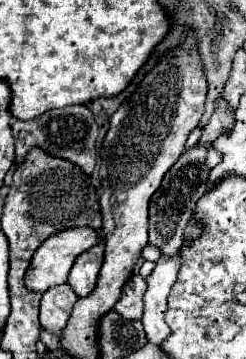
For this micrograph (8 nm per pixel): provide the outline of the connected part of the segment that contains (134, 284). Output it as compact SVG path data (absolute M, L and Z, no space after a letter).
M132 275L122 289L122 297L116 301L114 309L126 319L142 317L142 295L146 291L146 281L140 275Z

